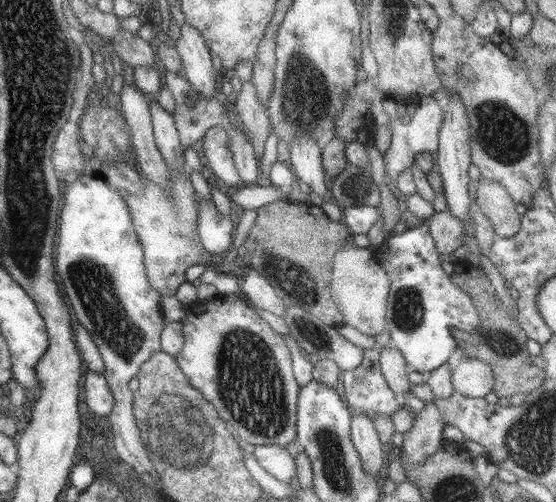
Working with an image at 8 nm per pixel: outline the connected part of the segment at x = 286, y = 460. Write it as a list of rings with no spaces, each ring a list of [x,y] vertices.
[[[253,445],[251,455],[274,478],[288,485],[295,485],[295,459],[286,452],[285,447]]]

